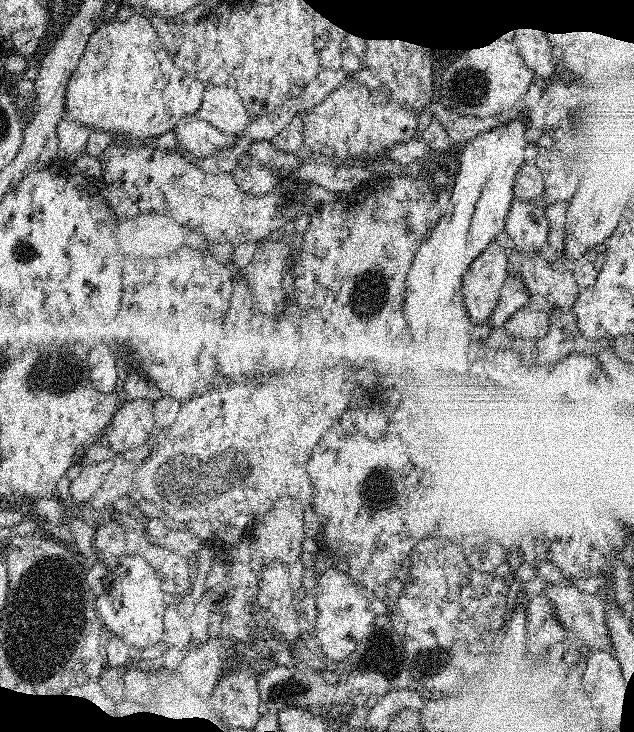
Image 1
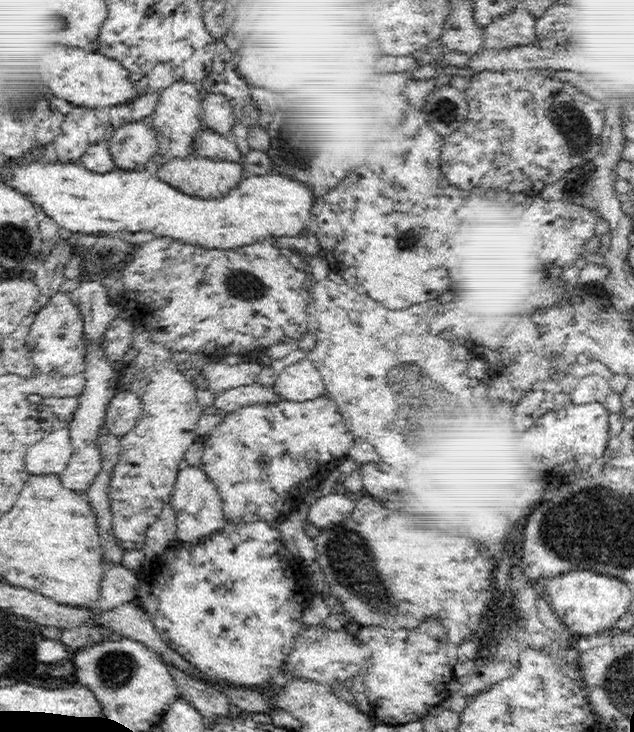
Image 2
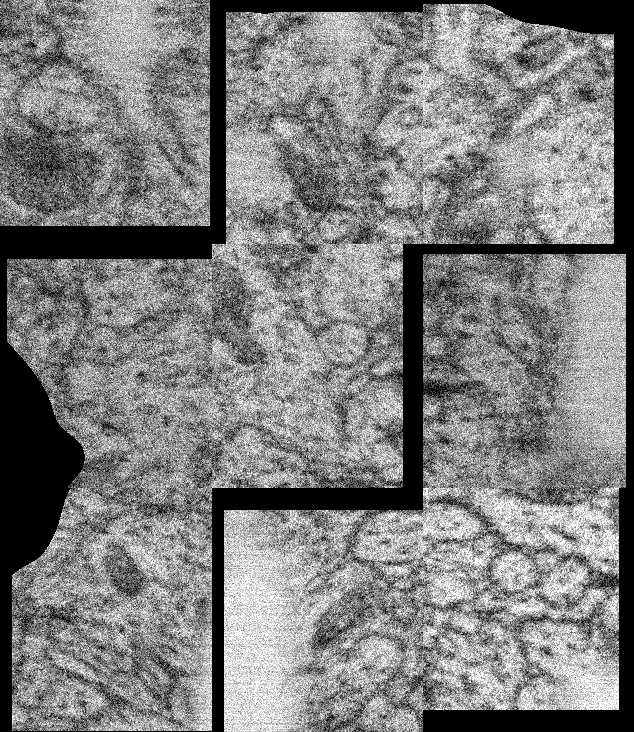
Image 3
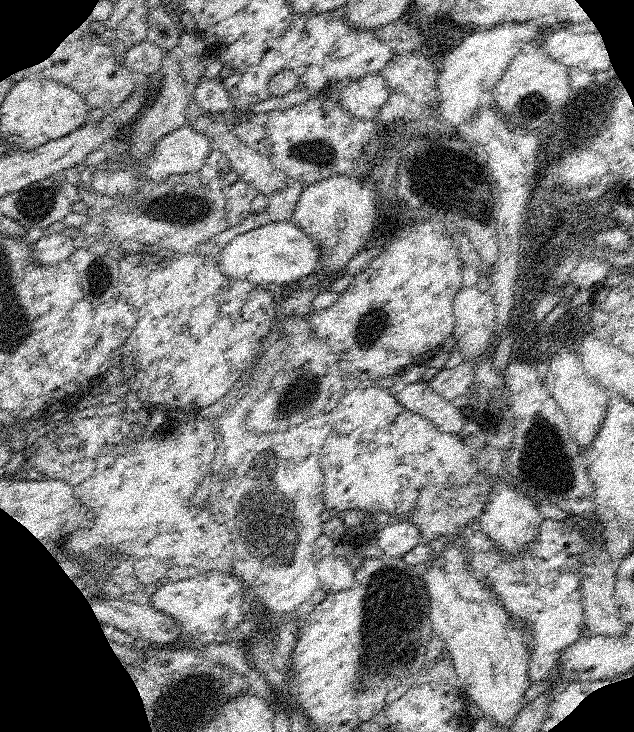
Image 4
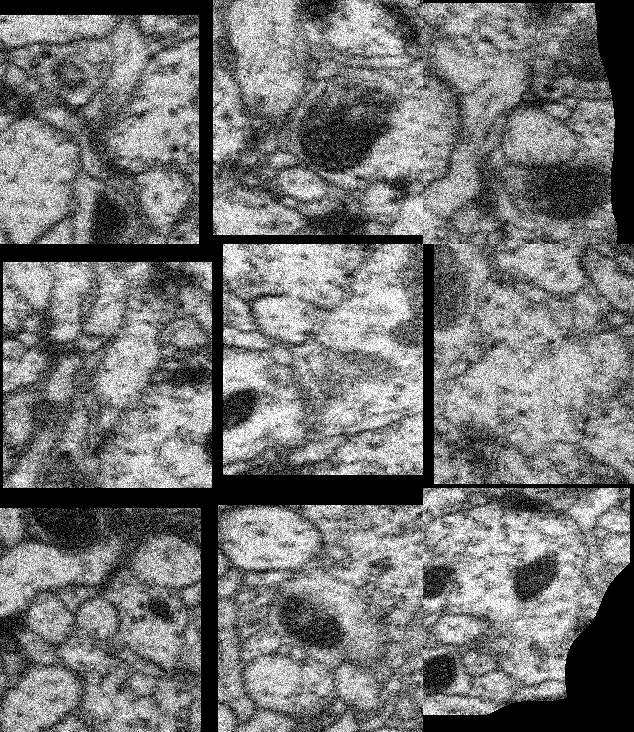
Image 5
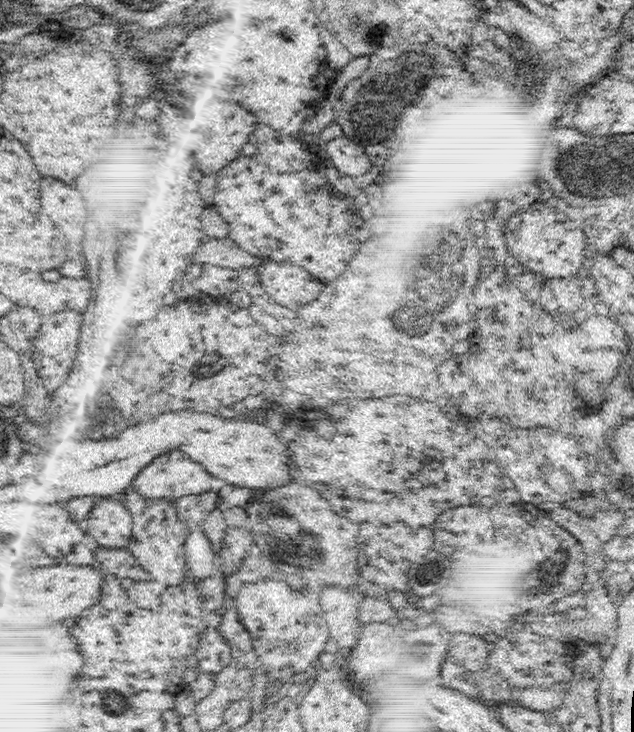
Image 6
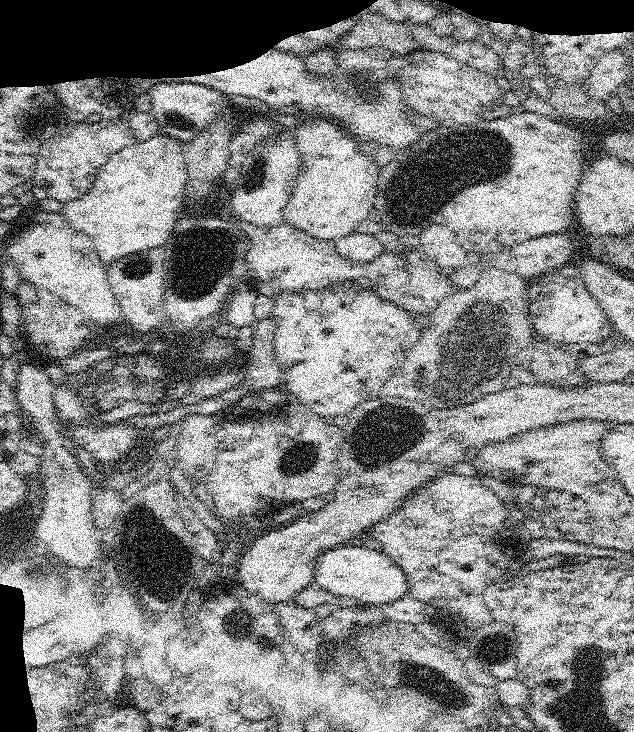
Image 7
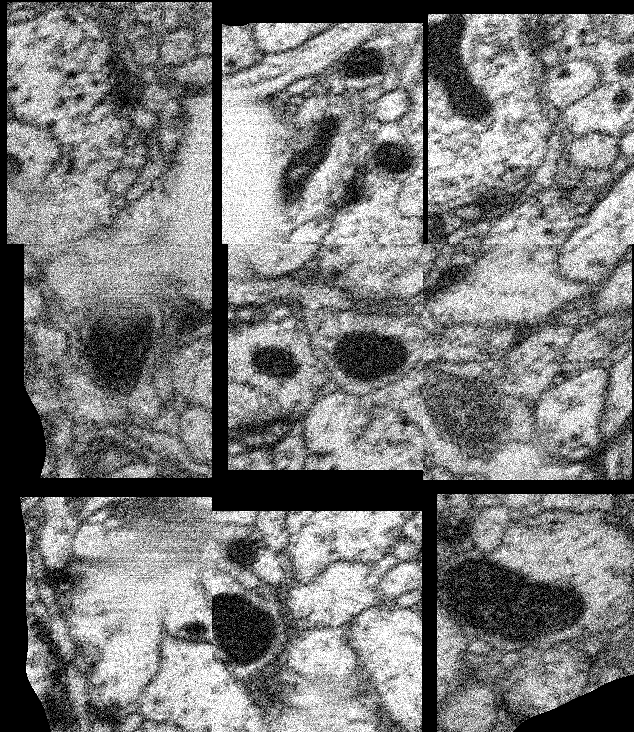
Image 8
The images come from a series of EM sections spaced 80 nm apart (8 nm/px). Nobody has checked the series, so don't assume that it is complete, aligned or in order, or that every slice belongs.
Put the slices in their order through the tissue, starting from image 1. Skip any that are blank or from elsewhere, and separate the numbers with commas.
1, 2, 6, 3, 5, 4, 8, 7

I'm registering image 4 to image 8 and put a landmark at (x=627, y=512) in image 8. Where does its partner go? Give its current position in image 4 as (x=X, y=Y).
(x=257, y=683)

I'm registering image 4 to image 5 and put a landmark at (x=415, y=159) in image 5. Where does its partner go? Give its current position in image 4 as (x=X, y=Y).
(x=333, y=625)

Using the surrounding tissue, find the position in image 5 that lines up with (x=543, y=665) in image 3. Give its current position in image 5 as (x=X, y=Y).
(x=69, y=709)

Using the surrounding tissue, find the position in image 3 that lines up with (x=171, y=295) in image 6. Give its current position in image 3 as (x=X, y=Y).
(x=475, y=385)

